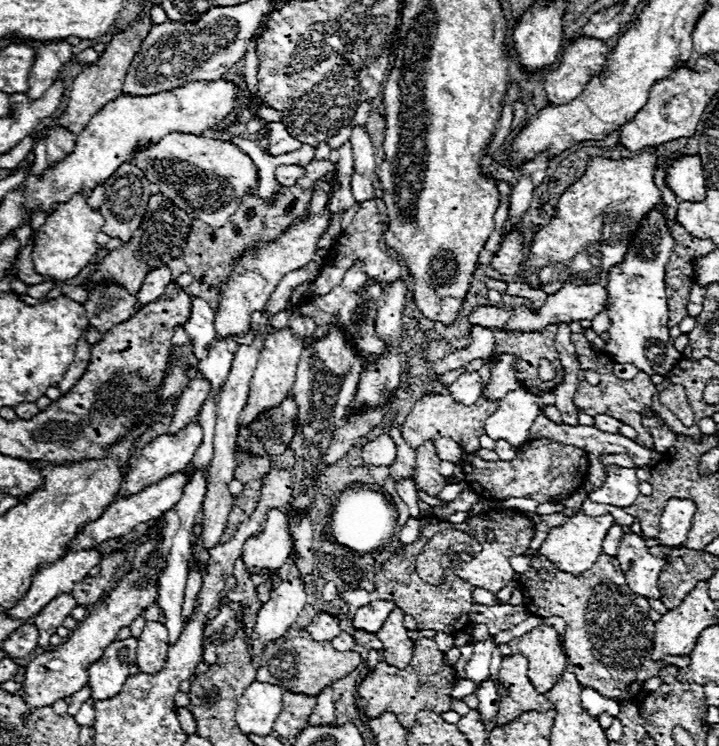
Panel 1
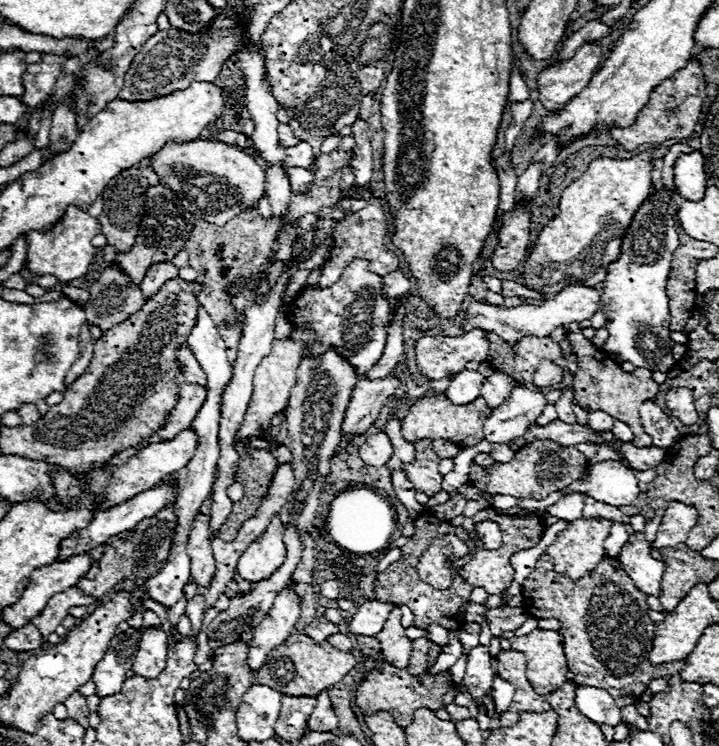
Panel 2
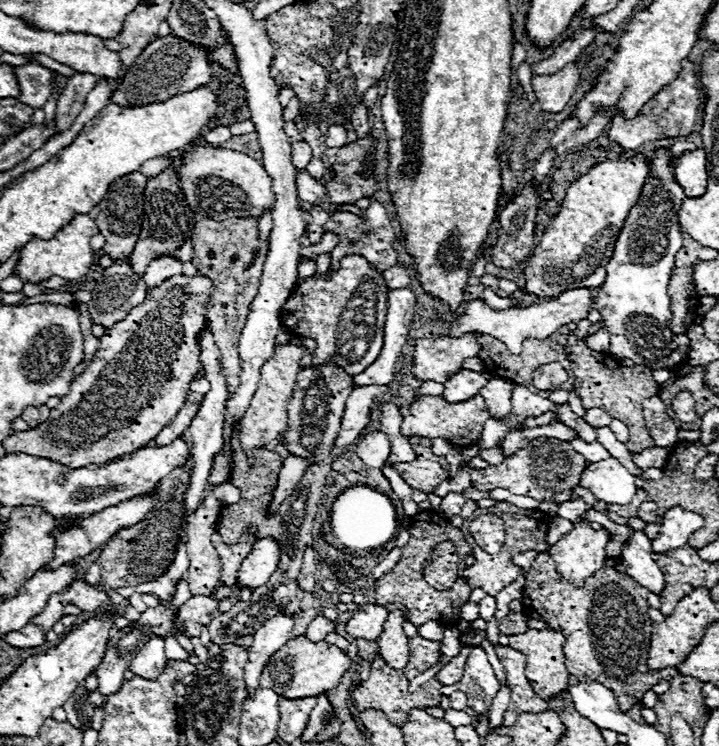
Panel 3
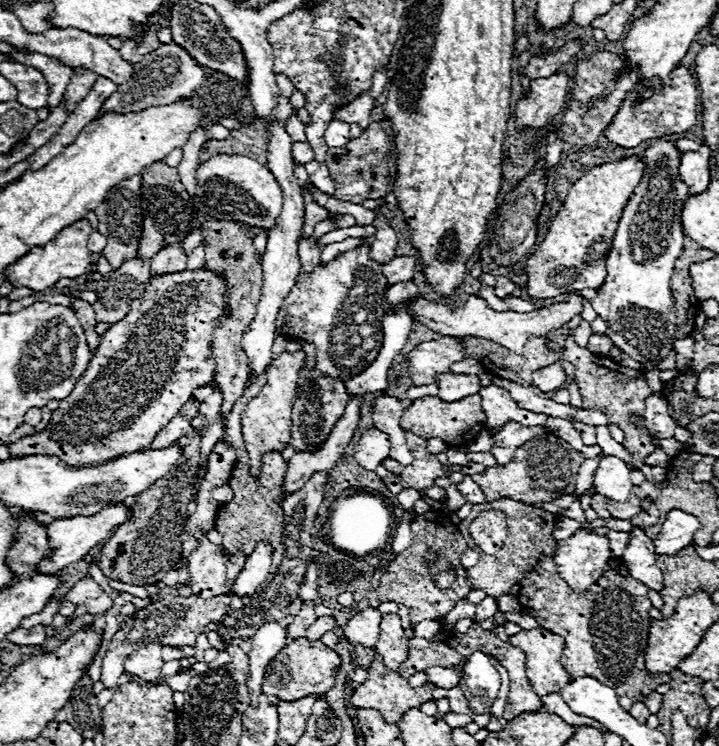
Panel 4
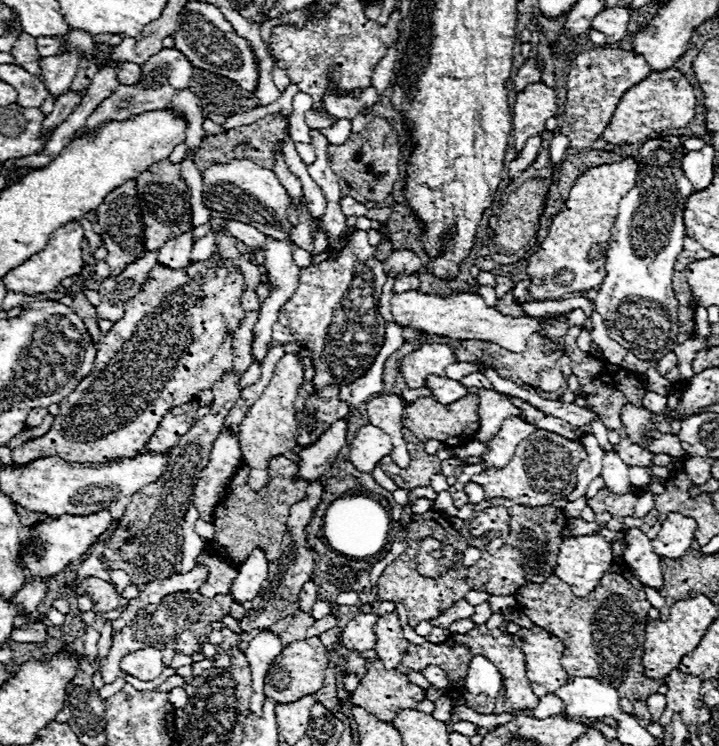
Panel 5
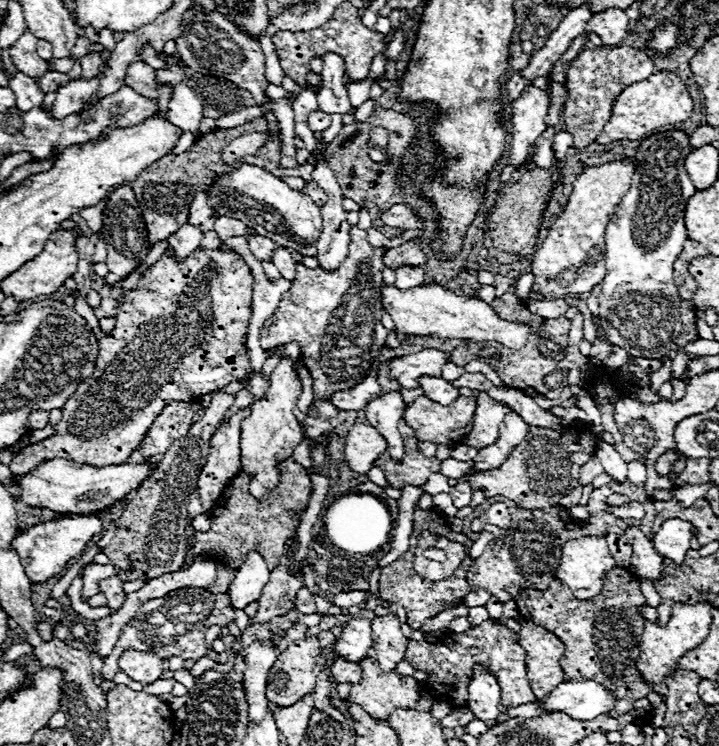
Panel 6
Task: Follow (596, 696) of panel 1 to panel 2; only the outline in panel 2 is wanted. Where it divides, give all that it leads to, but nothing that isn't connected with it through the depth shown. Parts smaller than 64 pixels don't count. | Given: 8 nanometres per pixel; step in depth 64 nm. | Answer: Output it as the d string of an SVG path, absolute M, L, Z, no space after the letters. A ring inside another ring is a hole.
M578 686L576 688L576 708L580 714L584 714L588 720L600 724L608 724L616 728L618 724L624 724L620 708L616 706L614 698L604 690L596 686Z

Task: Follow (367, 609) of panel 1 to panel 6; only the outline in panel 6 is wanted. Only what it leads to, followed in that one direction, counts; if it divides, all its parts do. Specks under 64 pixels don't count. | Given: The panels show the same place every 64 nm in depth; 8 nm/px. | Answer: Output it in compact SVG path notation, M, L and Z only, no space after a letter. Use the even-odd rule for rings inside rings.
M352 618L342 634L336 638L334 644L334 654L340 658L346 658L350 662L360 662L366 658L368 650L372 648L372 638L370 638L370 620L366 618Z

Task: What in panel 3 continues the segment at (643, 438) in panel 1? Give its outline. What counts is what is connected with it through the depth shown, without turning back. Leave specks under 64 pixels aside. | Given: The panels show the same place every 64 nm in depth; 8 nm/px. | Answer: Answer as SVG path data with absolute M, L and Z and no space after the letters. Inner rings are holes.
M568 334L568 342L566 342L566 358L574 364L574 374L578 376L574 382L574 388L578 392L578 396L582 398L584 408L604 408L604 412L608 412L608 416L622 420L628 430L630 430L630 440L628 440L628 450L634 454L640 454L648 448L654 448L654 440L648 434L648 428L644 424L644 416L642 416L642 402L648 396L656 396L658 394L658 384L652 378L652 370L644 368L644 366L622 366L614 356L610 354L598 354L594 350L590 350L586 346L584 340L578 340L574 334Z

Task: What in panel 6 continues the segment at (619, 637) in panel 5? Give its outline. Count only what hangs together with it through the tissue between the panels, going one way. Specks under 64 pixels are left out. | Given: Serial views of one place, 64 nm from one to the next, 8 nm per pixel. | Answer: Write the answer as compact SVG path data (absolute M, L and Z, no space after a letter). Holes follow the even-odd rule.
M620 568L608 572L604 578L604 592L592 600L576 600L572 590L562 584L560 580L552 580L548 590L530 590L526 588L516 596L518 612L524 620L540 624L556 634L564 646L564 658L560 666L564 674L572 680L596 680L604 688L616 694L616 698L630 698L640 700L652 690L652 684L642 680L640 672L636 670L636 656L638 656L638 640L644 628L644 618L638 612L638 606L646 604L638 578L628 570Z

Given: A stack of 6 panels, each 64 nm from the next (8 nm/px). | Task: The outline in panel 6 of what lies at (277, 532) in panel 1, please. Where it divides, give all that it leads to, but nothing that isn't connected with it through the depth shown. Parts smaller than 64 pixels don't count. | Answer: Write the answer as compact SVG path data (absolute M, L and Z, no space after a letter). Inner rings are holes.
M250 552L246 562L236 570L236 576L228 588L232 608L244 610L250 602L256 602L262 596L262 588L270 580L270 570L266 560L258 552Z

